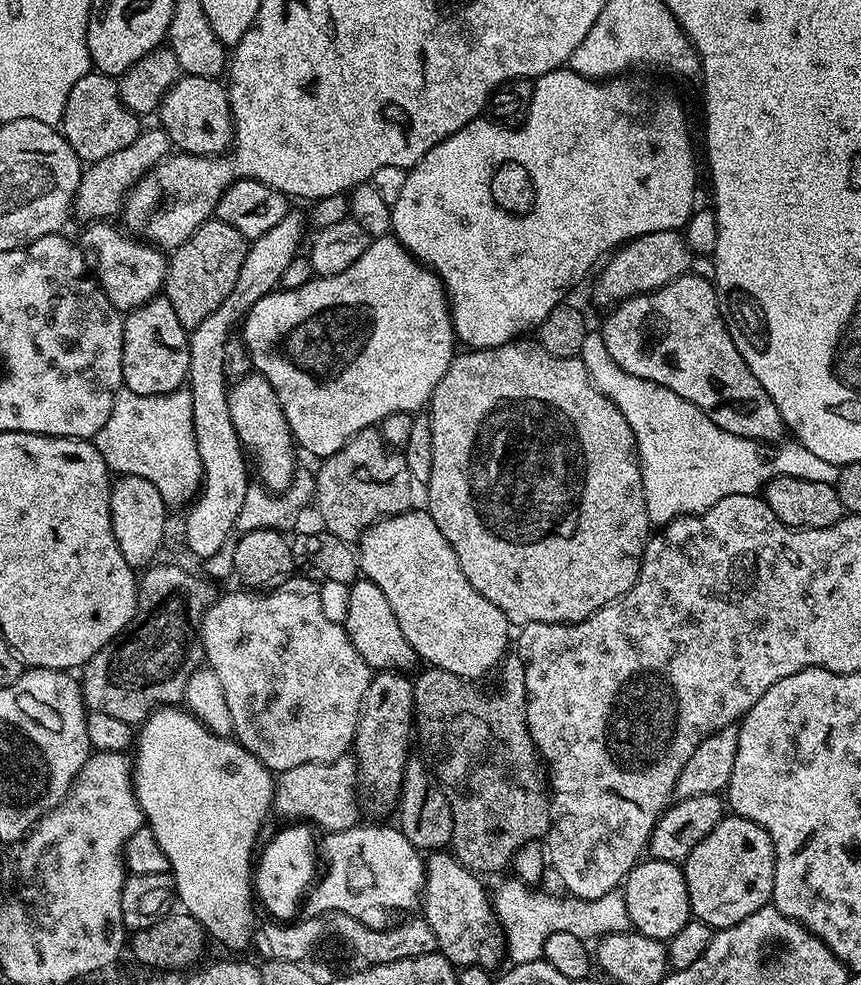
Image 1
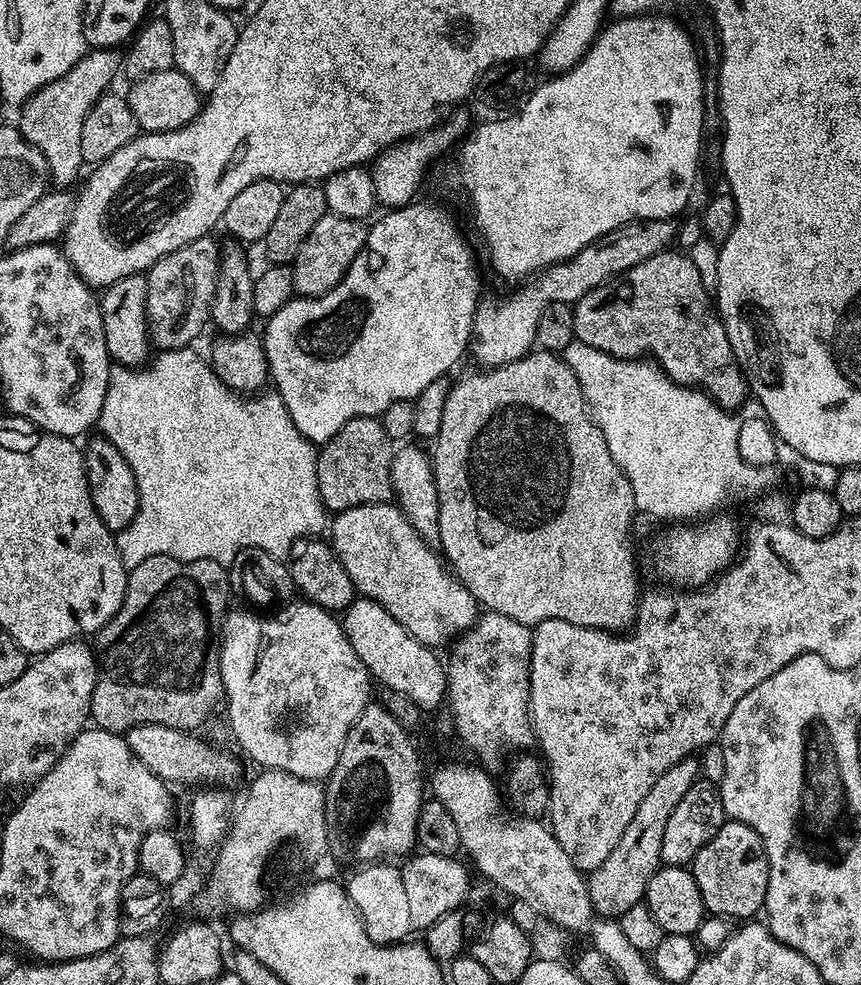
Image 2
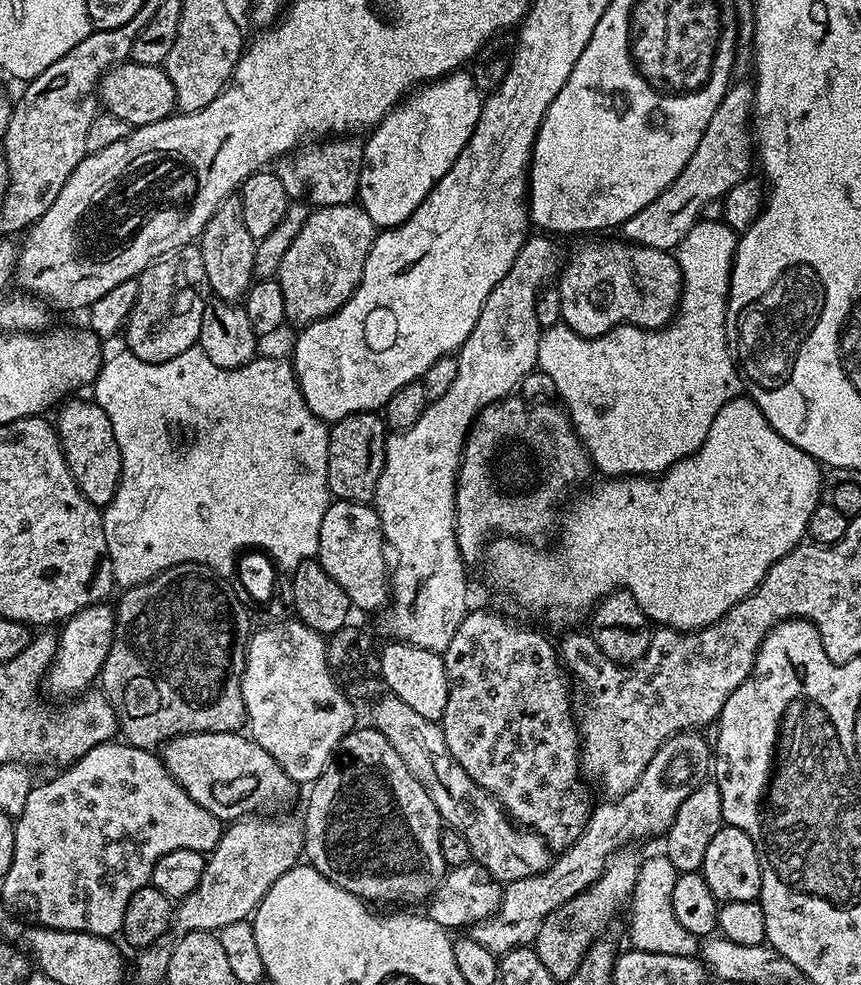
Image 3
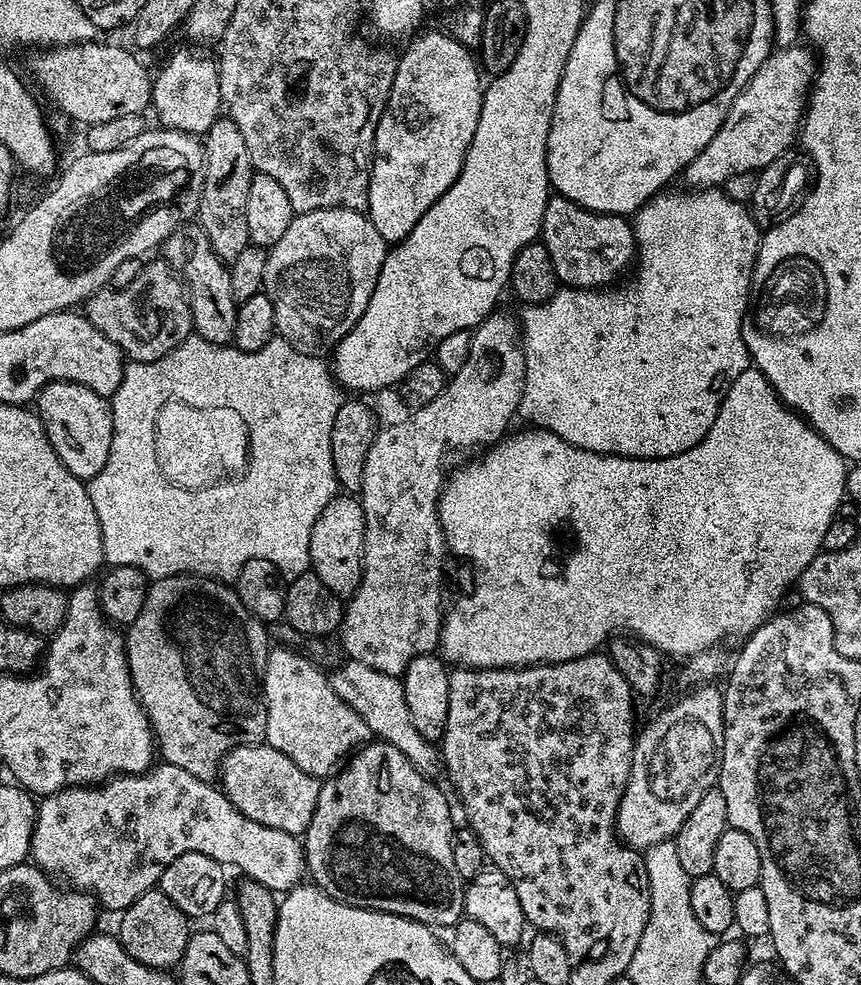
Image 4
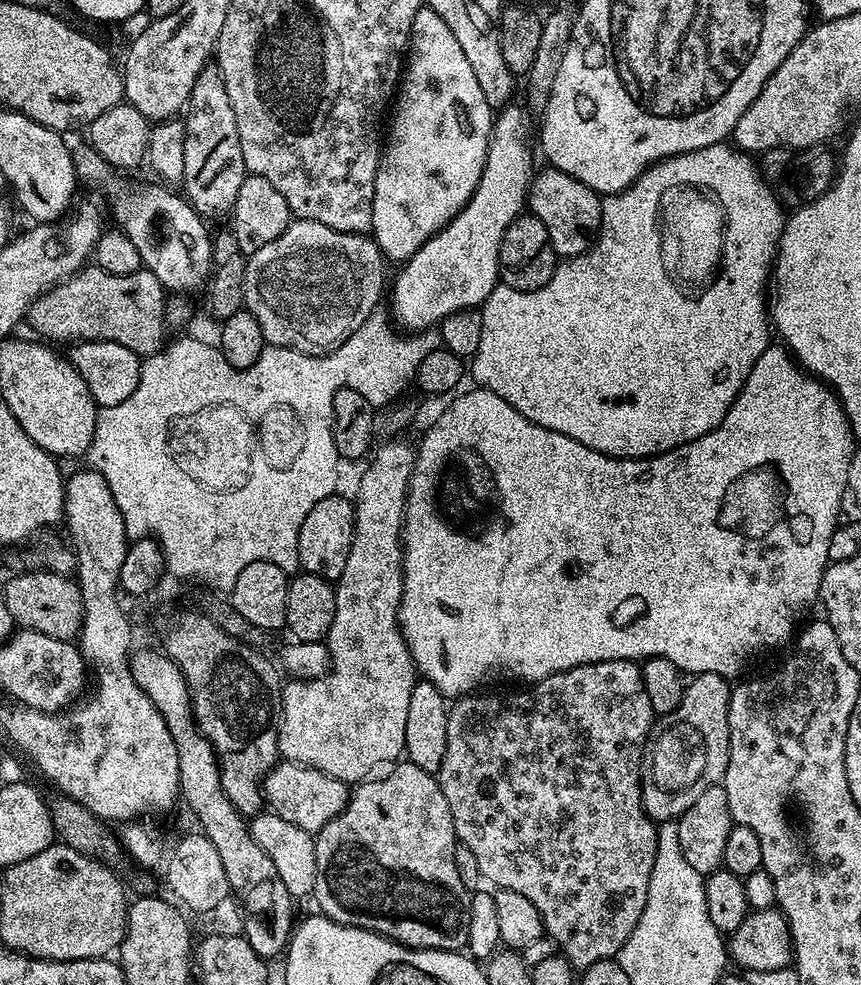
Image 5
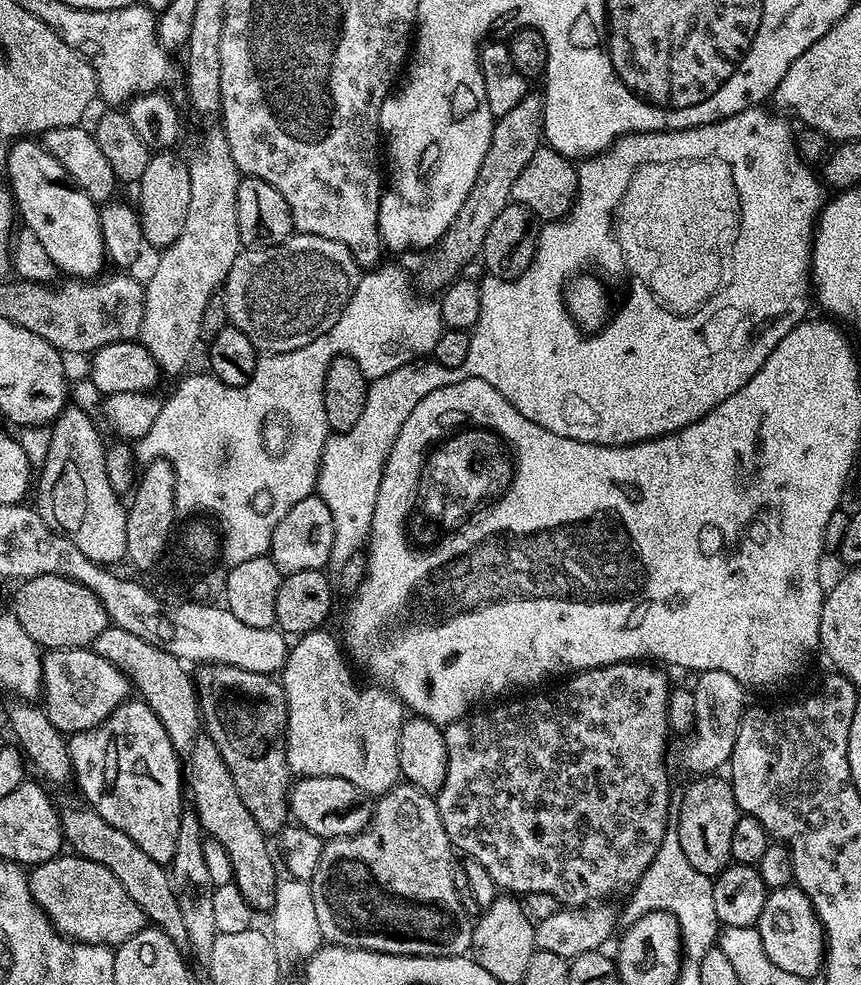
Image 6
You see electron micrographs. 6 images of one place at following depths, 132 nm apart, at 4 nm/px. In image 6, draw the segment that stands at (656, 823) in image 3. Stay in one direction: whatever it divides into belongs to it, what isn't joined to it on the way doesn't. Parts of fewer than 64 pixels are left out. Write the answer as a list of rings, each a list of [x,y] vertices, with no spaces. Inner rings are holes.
[[[722,670],[699,673],[698,680],[701,680],[701,684],[695,685],[694,688],[696,697],[694,735],[691,737],[693,740],[684,748],[684,764],[690,771],[696,772],[692,774],[712,774],[720,770],[723,764],[725,767],[732,759],[736,731],[741,718],[741,713],[735,712],[732,708],[740,710],[745,707],[746,692],[737,680],[730,678],[730,674]]]

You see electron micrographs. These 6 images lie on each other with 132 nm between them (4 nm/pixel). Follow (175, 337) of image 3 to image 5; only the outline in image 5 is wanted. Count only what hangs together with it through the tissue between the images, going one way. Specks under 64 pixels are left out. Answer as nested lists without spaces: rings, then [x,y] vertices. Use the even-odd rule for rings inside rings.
[[[85,266],[54,285],[48,292],[42,293],[29,306],[26,324],[37,332],[35,333],[37,337],[48,342],[56,342],[52,340],[118,342],[118,346],[126,346],[126,350],[130,350],[134,355],[147,358],[155,356],[166,344],[164,331],[169,331],[170,328],[166,315],[166,289],[162,286],[162,282],[158,282],[158,278],[154,278],[154,274],[146,270],[119,276],[95,266]]]

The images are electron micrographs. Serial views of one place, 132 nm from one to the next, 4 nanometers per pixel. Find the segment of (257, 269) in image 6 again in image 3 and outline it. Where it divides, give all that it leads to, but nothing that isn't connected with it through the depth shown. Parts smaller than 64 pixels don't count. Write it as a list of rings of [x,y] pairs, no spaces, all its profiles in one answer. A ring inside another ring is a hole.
[[[356,202],[309,211],[306,226],[290,242],[290,250],[286,250],[278,273],[286,302],[284,319],[289,325],[303,326],[333,316],[356,293],[377,231]]]

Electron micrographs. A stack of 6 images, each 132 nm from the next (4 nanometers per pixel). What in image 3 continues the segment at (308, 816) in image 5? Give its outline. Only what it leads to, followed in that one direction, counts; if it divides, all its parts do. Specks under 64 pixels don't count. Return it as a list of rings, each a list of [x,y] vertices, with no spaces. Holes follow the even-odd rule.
[[[188,732],[185,736],[174,736],[163,745],[162,759],[166,770],[184,787],[186,794],[190,794],[190,798],[194,798],[194,802],[198,802],[198,806],[210,810],[222,822],[231,822],[240,819],[241,816],[259,813],[261,810],[267,809],[264,808],[267,804],[284,804],[298,791],[296,781],[288,777],[286,770],[282,770],[282,766],[278,766],[278,762],[274,762],[274,758],[270,758],[270,754],[266,754],[266,750],[262,750],[262,746],[258,746],[258,742],[254,742],[251,735],[241,734],[240,732]]]

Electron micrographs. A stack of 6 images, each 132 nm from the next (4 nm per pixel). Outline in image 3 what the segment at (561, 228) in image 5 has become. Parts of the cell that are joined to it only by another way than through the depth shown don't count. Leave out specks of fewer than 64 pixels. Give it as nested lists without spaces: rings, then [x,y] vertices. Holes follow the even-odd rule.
[[[592,238],[589,244],[584,244],[581,248],[576,248],[572,252],[572,257],[563,261],[558,277],[558,287],[560,297],[562,298],[562,314],[561,321],[570,330],[574,330],[579,336],[585,336],[588,340],[592,340],[595,336],[606,334],[610,330],[614,330],[620,324],[633,324],[639,328],[659,328],[662,329],[671,322],[672,317],[676,314],[676,309],[680,306],[680,291],[684,285],[684,279],[680,273],[680,267],[672,252],[663,252],[662,250],[654,250],[650,246],[642,246],[641,244],[629,244],[623,238],[617,240],[600,240],[604,238]]]

